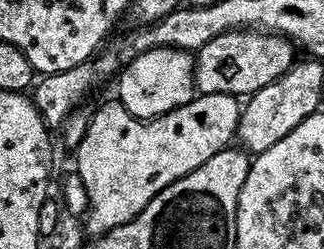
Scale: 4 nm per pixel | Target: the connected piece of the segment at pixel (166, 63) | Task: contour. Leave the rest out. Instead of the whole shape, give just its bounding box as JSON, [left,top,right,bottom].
[116,47,196,119]

